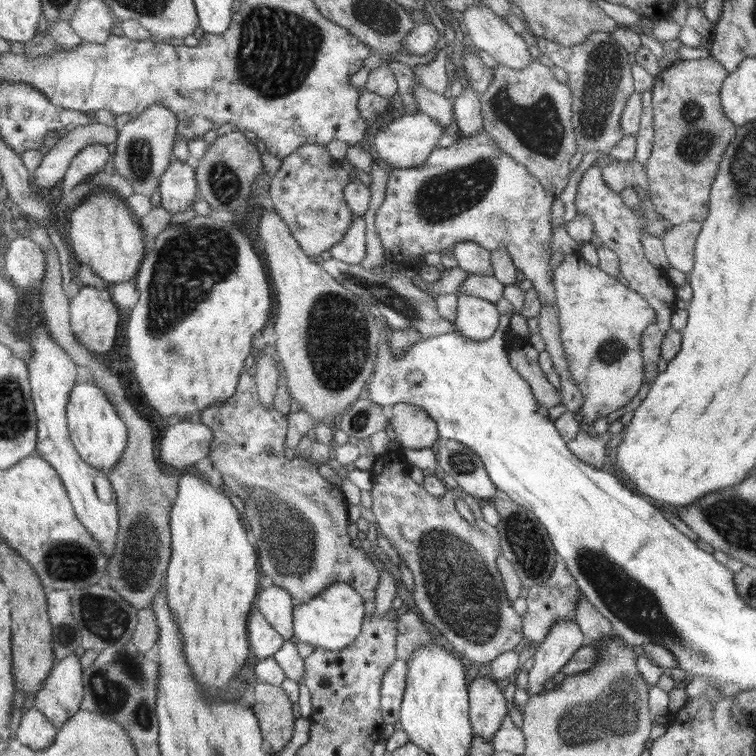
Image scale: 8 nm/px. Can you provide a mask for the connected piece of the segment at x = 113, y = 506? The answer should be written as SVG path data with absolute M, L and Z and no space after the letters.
M35 316L31 318L32 328L30 329L31 358L28 363L26 362L37 418L37 445L34 454L47 460L58 473L78 520L82 526L86 526L88 532L92 534L92 538L97 540L101 551L110 559L116 546L118 534L118 504L116 504L114 495L108 504L98 498L94 477L102 475L104 472L90 466L80 458L72 444L67 428L66 407L70 391L76 384L77 365L70 359L68 353L55 343L50 331L43 325L44 317L39 323L34 323L34 318Z

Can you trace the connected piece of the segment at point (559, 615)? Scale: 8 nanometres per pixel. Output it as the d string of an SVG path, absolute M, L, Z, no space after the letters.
M558 557L552 574L542 584L529 588L527 602L527 613L521 617L523 636L536 643L542 643L547 632L556 621L574 621L577 600L583 595L578 583L568 572L565 562Z

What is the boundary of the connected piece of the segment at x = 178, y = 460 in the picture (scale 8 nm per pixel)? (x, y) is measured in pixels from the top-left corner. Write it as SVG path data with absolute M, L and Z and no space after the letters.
M198 417L185 418L170 426L160 443L160 460L176 470L194 468L198 460L209 456L214 433Z

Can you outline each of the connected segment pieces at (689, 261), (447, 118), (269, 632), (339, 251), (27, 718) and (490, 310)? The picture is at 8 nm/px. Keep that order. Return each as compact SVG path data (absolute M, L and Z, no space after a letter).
M676 224L666 231L662 240L670 266L688 276L695 261L694 242L690 242L690 234L682 232L682 224Z
M420 82L413 86L413 95L420 113L432 117L432 120L435 120L443 130L452 124L454 120L452 100L447 99L444 95L429 91Z
M254 604L250 609L247 620L248 644L251 651L258 659L272 657L273 654L284 644L284 639L280 637L272 625L262 616L258 607Z
M354 216L343 239L332 245L331 256L347 262L360 264L366 256L366 225L363 217Z
M35 707L23 712L17 739L32 750L48 748L55 739L57 728Z
M464 291L457 295L457 317L453 322L462 336L474 341L488 340L498 328L496 305Z

